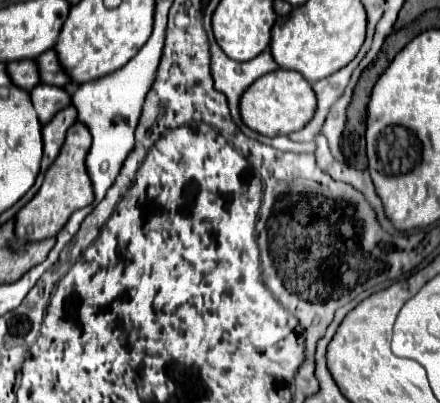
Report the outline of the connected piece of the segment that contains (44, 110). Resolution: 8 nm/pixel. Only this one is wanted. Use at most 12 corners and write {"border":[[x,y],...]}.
{"border":[[36,84],[30,98],[42,126],[70,104],[62,88]]}

